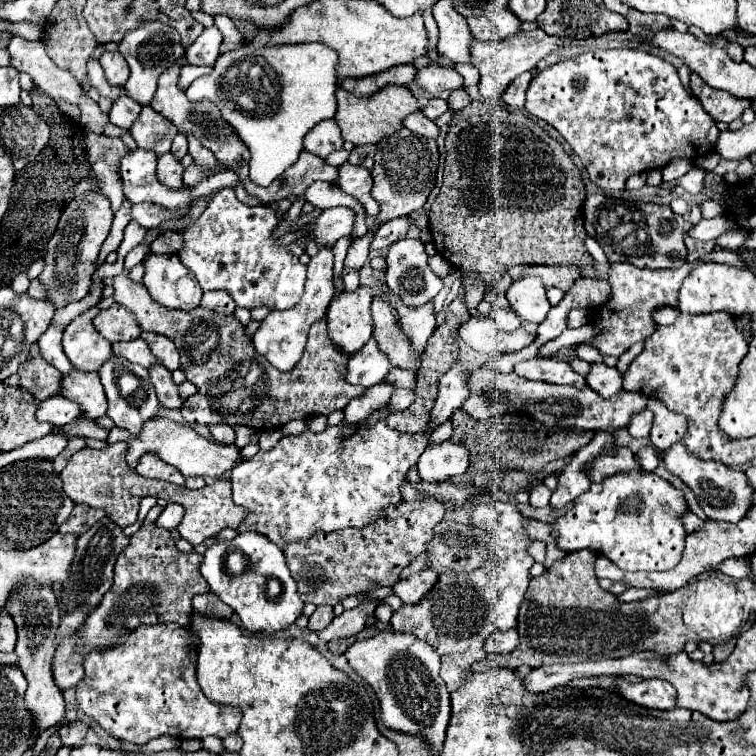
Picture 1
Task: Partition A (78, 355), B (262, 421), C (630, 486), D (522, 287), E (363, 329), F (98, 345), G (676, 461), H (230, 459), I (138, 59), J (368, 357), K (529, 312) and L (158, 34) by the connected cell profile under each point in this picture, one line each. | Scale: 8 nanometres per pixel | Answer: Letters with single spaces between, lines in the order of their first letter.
A F
B
C
D K
E
G
H
I L
J

